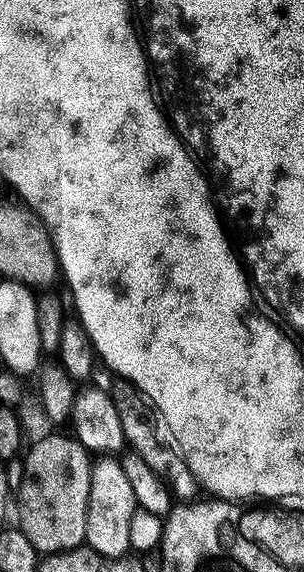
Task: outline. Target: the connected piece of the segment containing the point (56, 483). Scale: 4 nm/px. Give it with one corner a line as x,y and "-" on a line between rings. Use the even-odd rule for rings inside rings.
48,432
37,437
40,439
32,447
29,445
22,454
23,478
18,487
18,528
24,533
26,540
34,544
36,553
40,556
73,549
82,538
82,522
78,517
78,510
76,514
76,502
72,499
72,457
81,453
82,447
67,433
56,433

